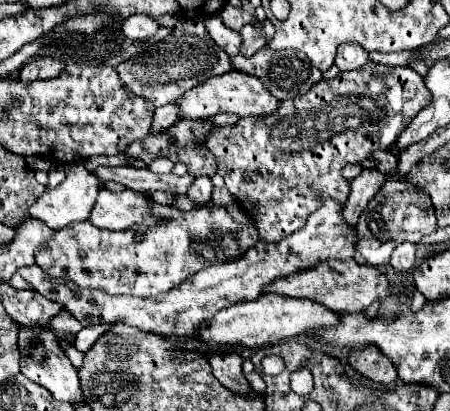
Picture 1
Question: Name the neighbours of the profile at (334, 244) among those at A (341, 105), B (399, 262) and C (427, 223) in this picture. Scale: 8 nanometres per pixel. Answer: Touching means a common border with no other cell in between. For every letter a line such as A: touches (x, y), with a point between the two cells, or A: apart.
A: touches (310, 215)
B: apart
C: touches (358, 219)

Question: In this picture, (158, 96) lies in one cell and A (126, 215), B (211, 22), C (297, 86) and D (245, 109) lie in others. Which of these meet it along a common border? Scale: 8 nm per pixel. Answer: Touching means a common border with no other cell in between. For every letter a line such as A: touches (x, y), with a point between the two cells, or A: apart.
A: apart
B: touches (214, 39)
C: touches (230, 63)
D: touches (202, 83)

